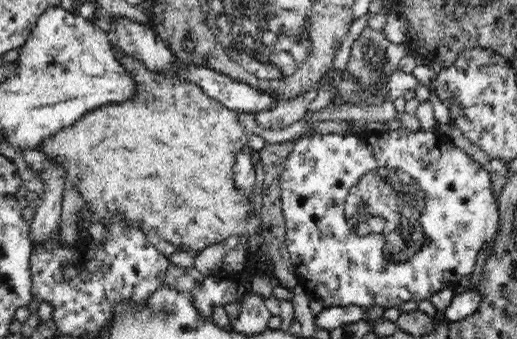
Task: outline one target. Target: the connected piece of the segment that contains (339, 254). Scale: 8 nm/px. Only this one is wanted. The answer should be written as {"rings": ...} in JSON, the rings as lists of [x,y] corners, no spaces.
{"rings":[[[396,128],[386,133],[365,131],[359,135],[312,134],[295,141],[283,165],[279,179],[281,191],[281,209],[285,218],[287,251],[299,279],[313,299],[324,303],[324,307],[358,305],[371,308],[380,305],[387,309],[397,307],[405,301],[430,299],[434,293],[442,291],[464,277],[470,276],[475,268],[480,251],[490,255],[496,237],[499,235],[499,199],[494,196],[492,179],[488,167],[482,167],[468,153],[454,145],[437,131],[411,131],[408,128]]]}

